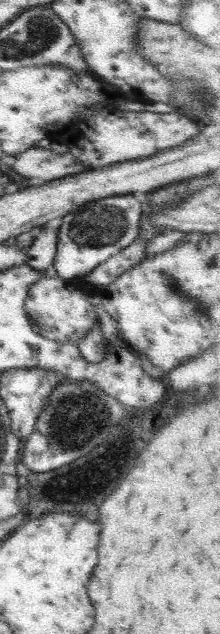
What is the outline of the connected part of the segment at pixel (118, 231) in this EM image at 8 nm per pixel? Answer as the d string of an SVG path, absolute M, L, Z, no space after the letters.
M119 194L86 202L69 212L57 229L54 268L67 280L85 278L87 273L129 246L140 230L141 202L133 194Z

